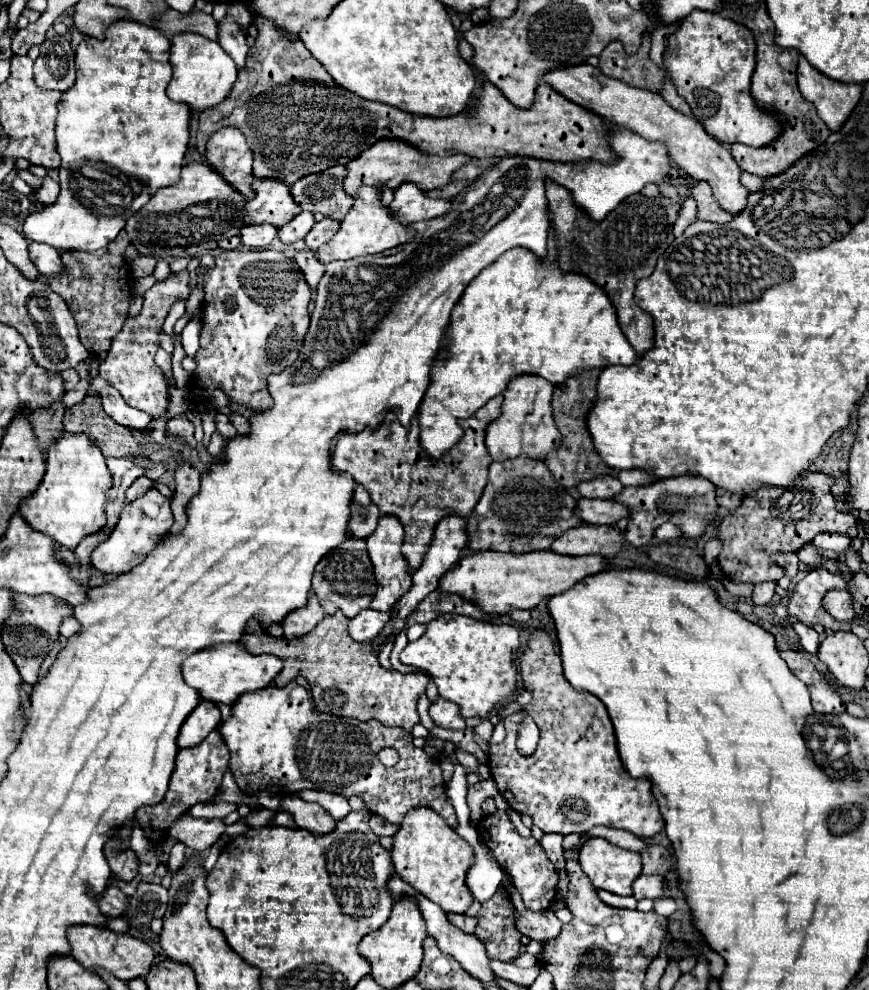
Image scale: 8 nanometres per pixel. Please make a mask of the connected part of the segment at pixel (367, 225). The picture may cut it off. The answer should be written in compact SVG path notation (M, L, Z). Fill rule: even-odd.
M368 186L368 188L360 188L360 192L356 194L352 208L340 222L340 230L334 234L334 238L324 246L320 246L316 252L318 252L318 258L324 264L328 264L334 260L350 260L366 254L378 254L378 252L402 246L412 238L414 238L414 232L408 230L402 222L392 220L392 212L380 204L380 192Z

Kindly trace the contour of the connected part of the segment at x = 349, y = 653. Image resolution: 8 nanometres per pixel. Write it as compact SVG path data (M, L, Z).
M336 612L336 616L326 616L322 620L322 624L318 624L312 630L312 636L302 636L302 638L294 638L294 640L286 640L286 638L278 640L278 638L270 636L268 632L264 632L262 626L256 620L248 620L248 624L244 628L244 638L240 640L240 644L244 646L246 652L252 652L252 654L274 654L274 656L284 660L284 668L278 674L278 678L274 680L276 686L282 688L290 680L294 680L296 676L306 678L308 684L310 684L314 706L320 712L342 716L342 718L356 718L356 720L362 720L362 722L378 720L384 726L400 726L406 732L412 732L412 728L420 722L418 712L416 712L416 700L426 690L426 684L428 684L430 678L426 674L400 674L396 670L392 670L392 672L384 670L380 664L376 664L378 658L376 658L376 652L374 652L372 644L370 642L352 644L352 640L348 640L346 626L348 626L348 618L342 616L340 612Z

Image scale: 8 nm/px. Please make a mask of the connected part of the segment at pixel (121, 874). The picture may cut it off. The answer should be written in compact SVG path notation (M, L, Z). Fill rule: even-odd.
M112 840L106 846L106 854L108 854L110 868L112 868L112 876L116 880L122 880L122 882L132 882L138 876L138 860L136 860L136 854L132 850L116 852L116 850L112 850L112 848L116 848L114 844L116 842Z

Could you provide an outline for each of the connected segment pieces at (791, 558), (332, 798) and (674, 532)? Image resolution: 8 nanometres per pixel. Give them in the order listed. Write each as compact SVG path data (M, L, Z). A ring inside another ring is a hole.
M784 554L774 558L774 564L780 564L780 568L784 568L784 574L788 578L794 578L798 574L798 556L796 554Z
M304 790L298 794L302 800L308 800L308 802L316 802L320 804L326 812L330 812L330 816L334 820L342 820L352 808L348 804L348 800L340 794L328 794L321 790Z
M666 522L659 526L654 534L658 542L676 542L681 536L680 529L670 522Z

